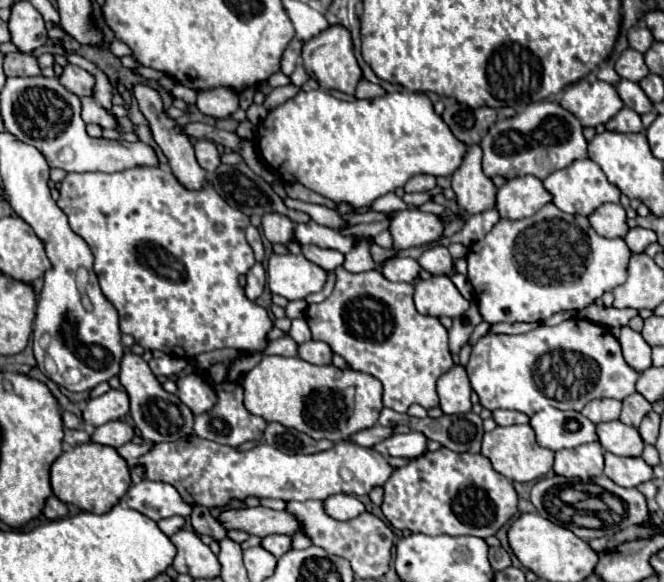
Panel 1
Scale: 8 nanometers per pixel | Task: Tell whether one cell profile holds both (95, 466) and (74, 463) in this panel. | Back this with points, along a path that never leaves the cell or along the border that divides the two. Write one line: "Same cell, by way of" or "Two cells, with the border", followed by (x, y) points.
Same cell, by way of (84, 471)

